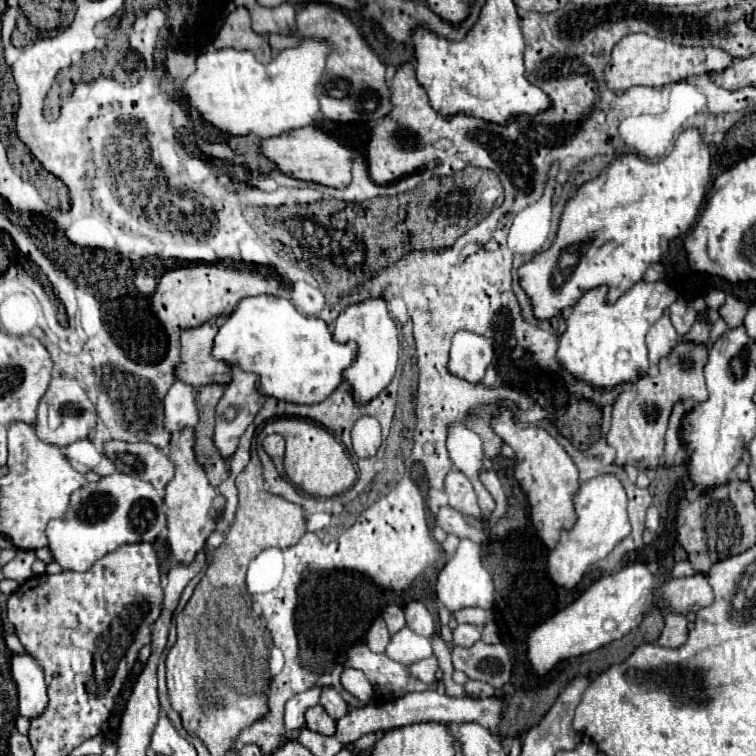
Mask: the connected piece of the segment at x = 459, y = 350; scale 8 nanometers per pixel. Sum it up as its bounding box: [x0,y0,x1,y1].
[449,331,495,383]

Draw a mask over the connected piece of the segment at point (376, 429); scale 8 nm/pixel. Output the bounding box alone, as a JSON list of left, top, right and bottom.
[351,417,381,457]

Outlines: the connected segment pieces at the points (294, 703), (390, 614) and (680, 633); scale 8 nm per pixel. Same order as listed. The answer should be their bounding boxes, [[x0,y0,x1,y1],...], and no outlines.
[[285,685,323,737],[383,605,405,635],[659,613,687,647]]

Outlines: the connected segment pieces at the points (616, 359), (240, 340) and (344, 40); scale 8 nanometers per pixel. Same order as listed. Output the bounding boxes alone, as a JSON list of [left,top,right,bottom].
[[557,281,677,389],[213,295,357,403],[297,3,391,121]]

